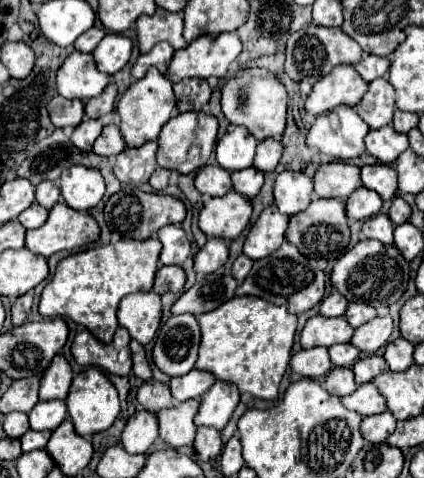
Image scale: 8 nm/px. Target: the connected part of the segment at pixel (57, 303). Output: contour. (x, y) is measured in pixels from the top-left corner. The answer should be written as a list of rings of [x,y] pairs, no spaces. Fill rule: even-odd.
[[[158,238],[148,240],[120,240],[100,248],[88,248],[64,258],[50,284],[40,296],[40,314],[46,318],[72,318],[76,324],[86,326],[98,340],[112,342],[118,328],[116,308],[118,302],[132,292],[150,292],[154,274],[160,266]]]

